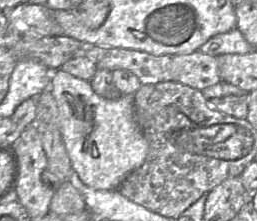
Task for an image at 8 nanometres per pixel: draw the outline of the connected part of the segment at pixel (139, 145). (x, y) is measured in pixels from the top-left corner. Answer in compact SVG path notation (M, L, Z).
M60 68L52 71L49 89L58 106L60 130L72 169L84 184L95 190L117 190L123 180L144 163L149 149L135 116L133 94L121 95L116 100L104 99L93 91L90 82L78 79Z

